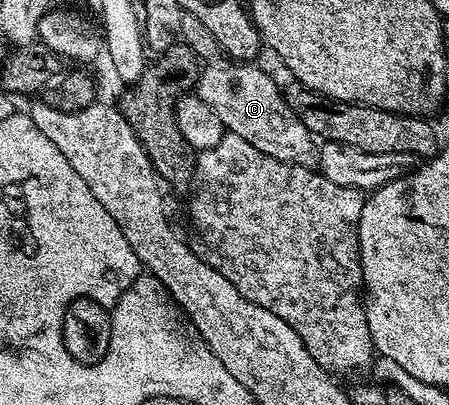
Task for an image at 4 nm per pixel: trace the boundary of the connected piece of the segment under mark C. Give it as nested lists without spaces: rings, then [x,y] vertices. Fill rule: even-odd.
[[[211,61],[201,67],[196,93],[212,112],[216,112],[216,116],[220,116],[220,124],[224,124],[227,132],[240,136],[240,140],[248,140],[252,148],[260,148],[260,152],[281,162],[306,164],[315,157],[316,142],[310,130],[300,124],[296,112],[288,108],[280,93],[280,86],[258,64]]]

